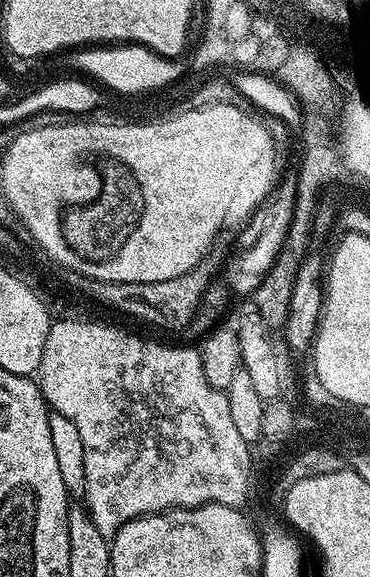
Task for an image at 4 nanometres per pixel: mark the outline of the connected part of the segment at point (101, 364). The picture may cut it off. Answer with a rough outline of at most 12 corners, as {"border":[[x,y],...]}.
{"border":[[52,320],[37,384],[112,538],[242,506],[253,453],[199,349]]}

